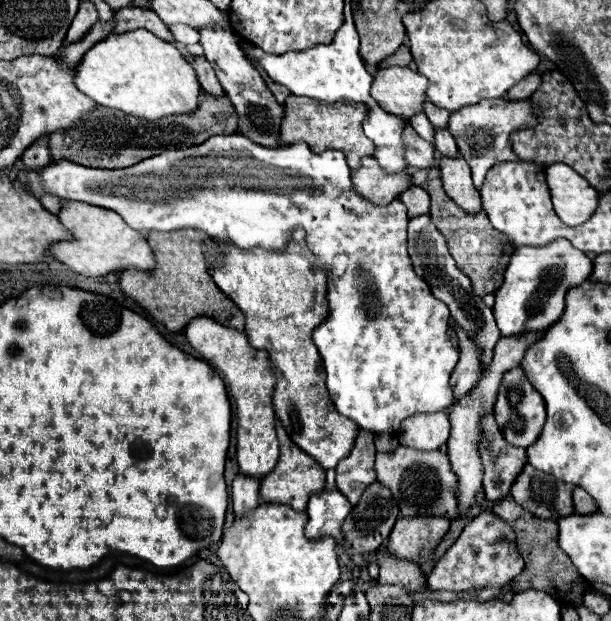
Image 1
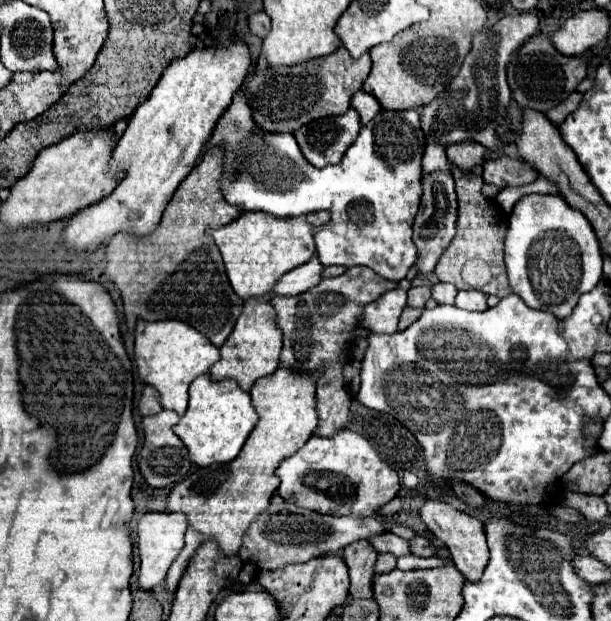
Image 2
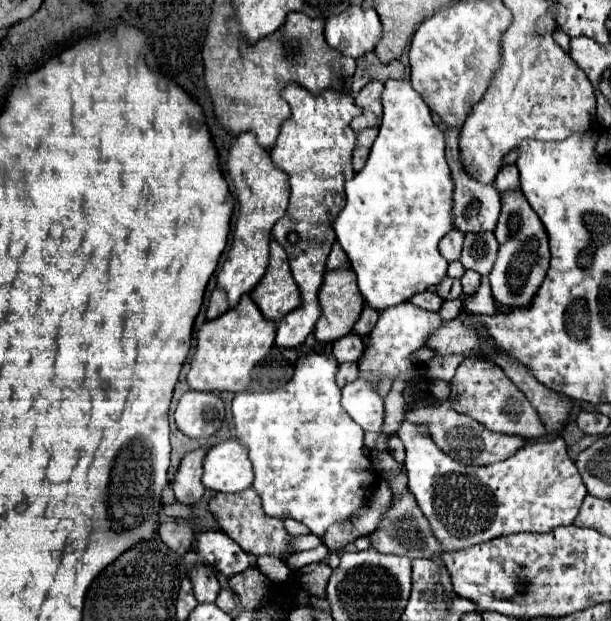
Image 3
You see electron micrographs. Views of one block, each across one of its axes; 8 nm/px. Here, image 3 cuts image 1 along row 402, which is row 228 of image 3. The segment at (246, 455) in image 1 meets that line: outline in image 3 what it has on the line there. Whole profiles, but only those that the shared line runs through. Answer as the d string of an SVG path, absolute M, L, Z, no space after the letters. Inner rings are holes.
M244 132L234 138L226 164L238 198L238 220L232 236L232 248L218 274L218 284L226 290L232 308L238 304L242 294L250 292L260 282L260 278L266 272L272 228L288 208L290 184L288 174L270 160L270 152L256 142L256 136L252 132Z

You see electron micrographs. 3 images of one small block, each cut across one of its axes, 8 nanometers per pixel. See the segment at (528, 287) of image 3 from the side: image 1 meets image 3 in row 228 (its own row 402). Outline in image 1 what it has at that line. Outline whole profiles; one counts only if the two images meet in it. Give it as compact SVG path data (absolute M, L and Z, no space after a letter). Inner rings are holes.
M520 366L516 370L508 370L504 374L504 378L500 382L496 404L494 404L494 414L496 414L496 422L498 422L504 438L514 446L528 448L540 436L542 426L546 422L546 404L544 404L540 392L528 382L528 378L524 376L524 370Z

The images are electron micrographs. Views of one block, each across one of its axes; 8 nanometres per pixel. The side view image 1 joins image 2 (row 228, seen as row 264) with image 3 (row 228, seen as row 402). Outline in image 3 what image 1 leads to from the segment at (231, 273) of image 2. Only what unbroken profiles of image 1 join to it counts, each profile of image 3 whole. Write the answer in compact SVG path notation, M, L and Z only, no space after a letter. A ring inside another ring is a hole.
M290 82L282 90L282 98L290 104L292 114L282 124L278 140L270 150L270 156L278 168L288 172L292 194L284 218L280 218L272 228L272 236L288 252L288 262L294 280L300 286L302 304L278 322L276 346L294 348L306 340L306 336L314 330L320 318L318 290L324 280L326 258L336 240L332 222L336 220L336 216L340 214L346 202L346 194L344 194L346 176L350 178L354 176L352 152L356 146L356 132L350 128L350 122L362 110L350 94L342 94L336 90L324 90L320 94L312 94L310 90L306 90L296 82Z

